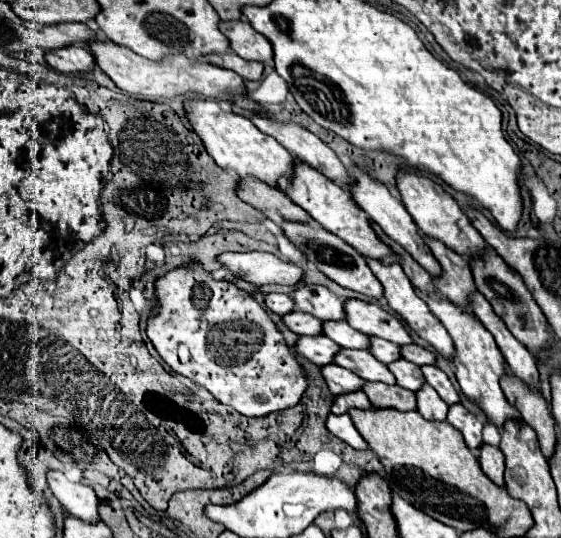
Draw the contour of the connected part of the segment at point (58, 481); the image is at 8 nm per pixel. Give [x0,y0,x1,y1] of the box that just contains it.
[47,471,99,521]

